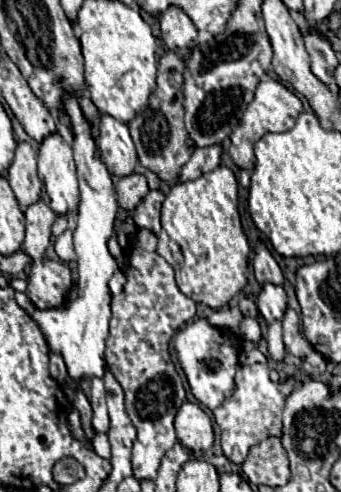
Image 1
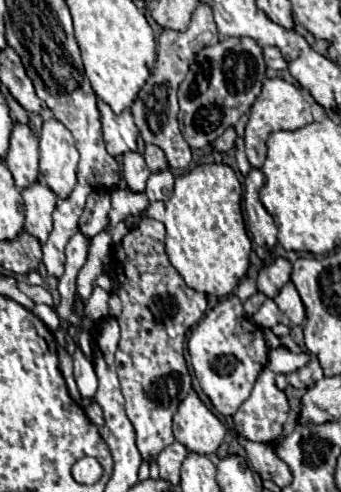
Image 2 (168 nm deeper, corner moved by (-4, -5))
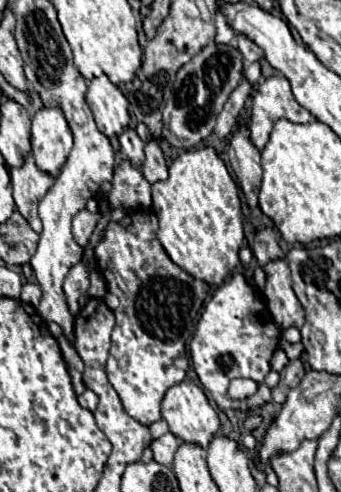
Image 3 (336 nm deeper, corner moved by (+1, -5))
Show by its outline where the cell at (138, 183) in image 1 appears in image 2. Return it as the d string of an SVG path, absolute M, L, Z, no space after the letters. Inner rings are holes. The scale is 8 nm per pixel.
M126 153L124 165L122 165L122 179L126 181L126 187L132 193L144 193L148 177L150 177L150 171L144 163L144 157L140 153Z

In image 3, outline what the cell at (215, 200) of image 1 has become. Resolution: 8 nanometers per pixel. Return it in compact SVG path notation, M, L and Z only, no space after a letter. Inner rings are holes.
M199 147L185 151L173 159L169 165L169 177L151 185L153 189L153 211L159 219L159 241L173 263L185 269L195 279L201 279L209 285L221 285L229 273L239 265L239 249L243 245L243 211L239 189L233 177L229 175L223 159L215 153L213 147Z

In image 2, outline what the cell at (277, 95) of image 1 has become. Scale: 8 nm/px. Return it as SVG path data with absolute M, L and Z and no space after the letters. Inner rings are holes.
M268 79L262 87L260 97L250 109L248 123L246 123L246 155L254 169L260 169L266 157L266 139L272 131L294 131L304 125L312 123L310 103L304 99L300 89L296 89L292 83L286 83L284 79Z

